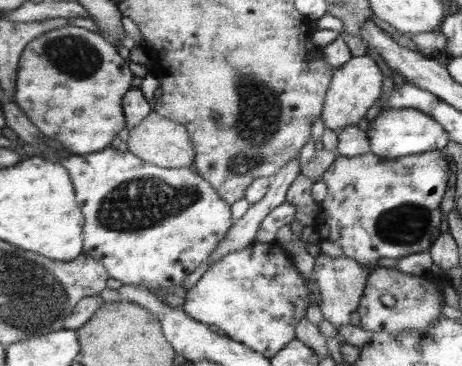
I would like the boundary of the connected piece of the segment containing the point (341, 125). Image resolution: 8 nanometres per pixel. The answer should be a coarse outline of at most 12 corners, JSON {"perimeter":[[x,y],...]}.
{"perimeter":[[352,57],[333,80],[321,115],[336,134],[357,126],[382,95],[382,71]]}

